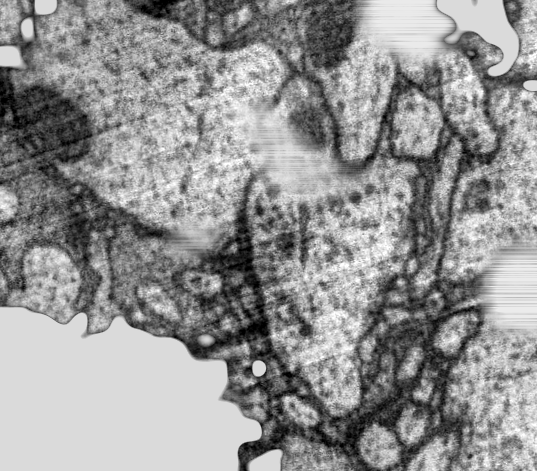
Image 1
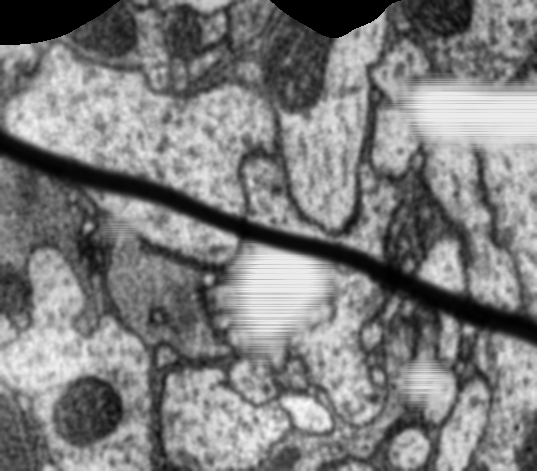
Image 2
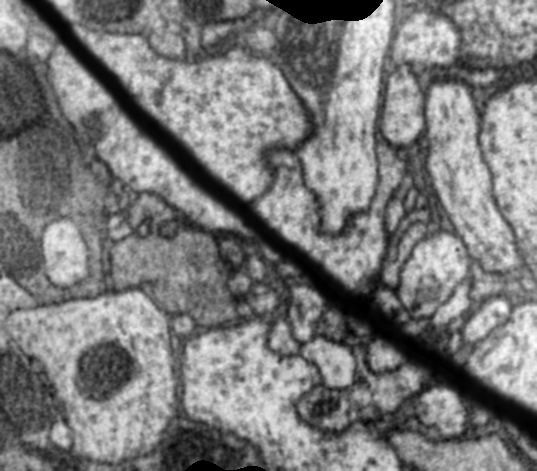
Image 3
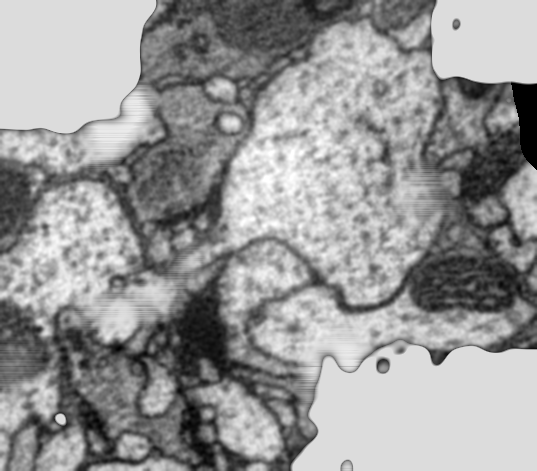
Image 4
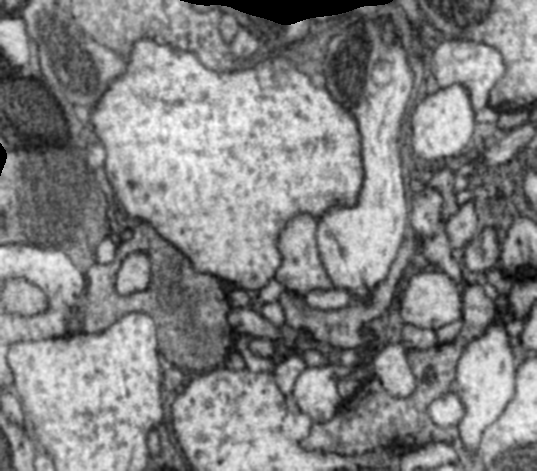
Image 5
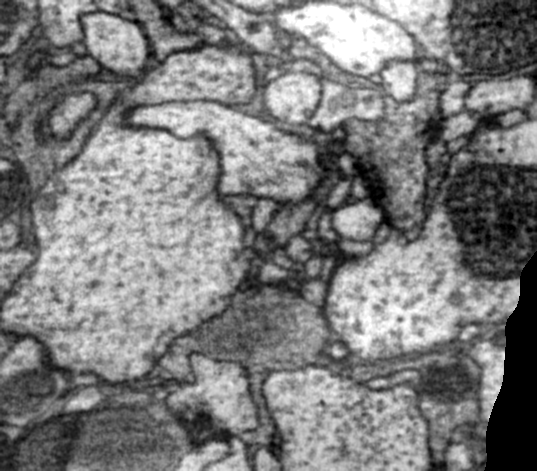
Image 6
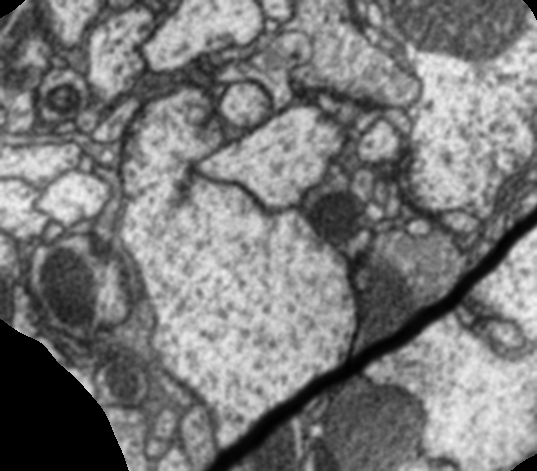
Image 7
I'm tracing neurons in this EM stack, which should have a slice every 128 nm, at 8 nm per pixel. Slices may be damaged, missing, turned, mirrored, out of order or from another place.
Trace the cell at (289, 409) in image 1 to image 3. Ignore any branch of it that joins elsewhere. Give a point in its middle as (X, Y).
(337, 365)

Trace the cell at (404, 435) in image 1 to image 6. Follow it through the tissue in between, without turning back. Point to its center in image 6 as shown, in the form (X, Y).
(399, 78)

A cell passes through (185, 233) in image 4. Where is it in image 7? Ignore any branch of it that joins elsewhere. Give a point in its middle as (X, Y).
(362, 184)

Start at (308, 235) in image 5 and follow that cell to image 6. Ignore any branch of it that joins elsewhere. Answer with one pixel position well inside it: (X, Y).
(243, 205)

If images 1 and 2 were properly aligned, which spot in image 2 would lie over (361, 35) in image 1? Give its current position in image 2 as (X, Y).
(328, 59)

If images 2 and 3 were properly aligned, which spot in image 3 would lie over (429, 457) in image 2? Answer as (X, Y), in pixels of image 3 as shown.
(453, 418)

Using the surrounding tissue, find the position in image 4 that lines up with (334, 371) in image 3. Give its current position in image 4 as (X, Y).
(96, 327)

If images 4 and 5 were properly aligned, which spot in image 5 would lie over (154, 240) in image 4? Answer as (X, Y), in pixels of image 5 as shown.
(245, 351)

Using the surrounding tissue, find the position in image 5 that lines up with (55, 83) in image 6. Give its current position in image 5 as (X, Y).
(399, 63)

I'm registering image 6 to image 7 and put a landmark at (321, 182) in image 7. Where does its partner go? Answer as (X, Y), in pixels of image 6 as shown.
(280, 212)

